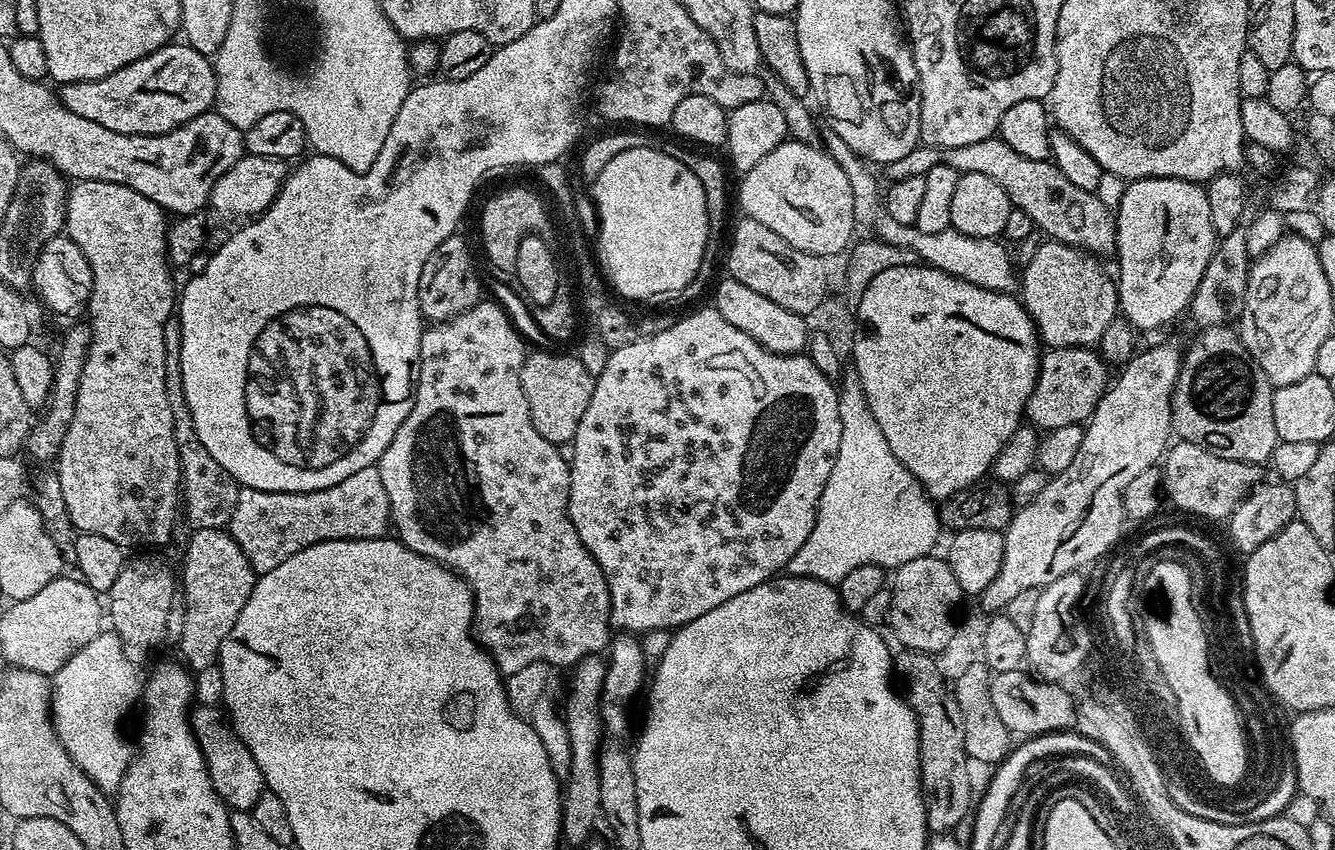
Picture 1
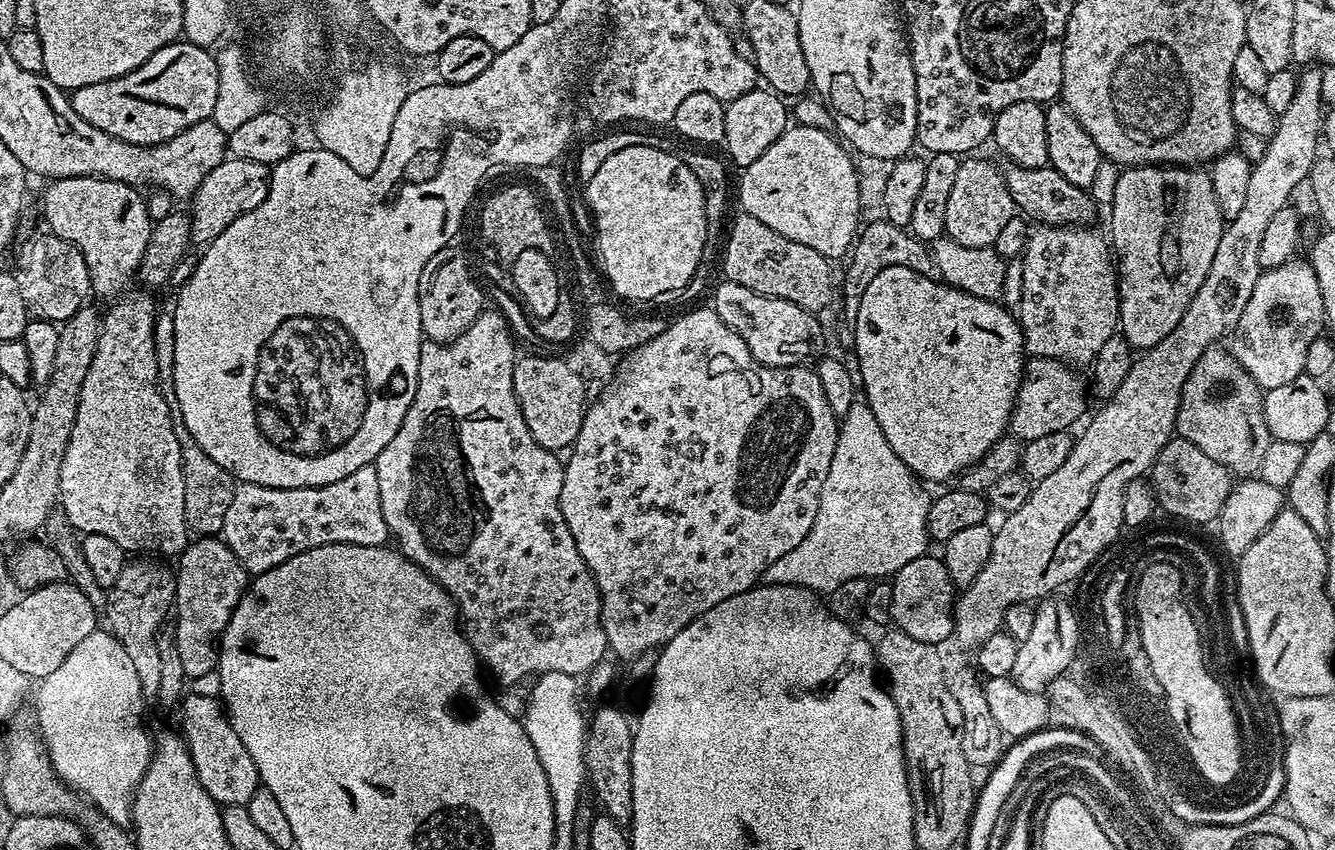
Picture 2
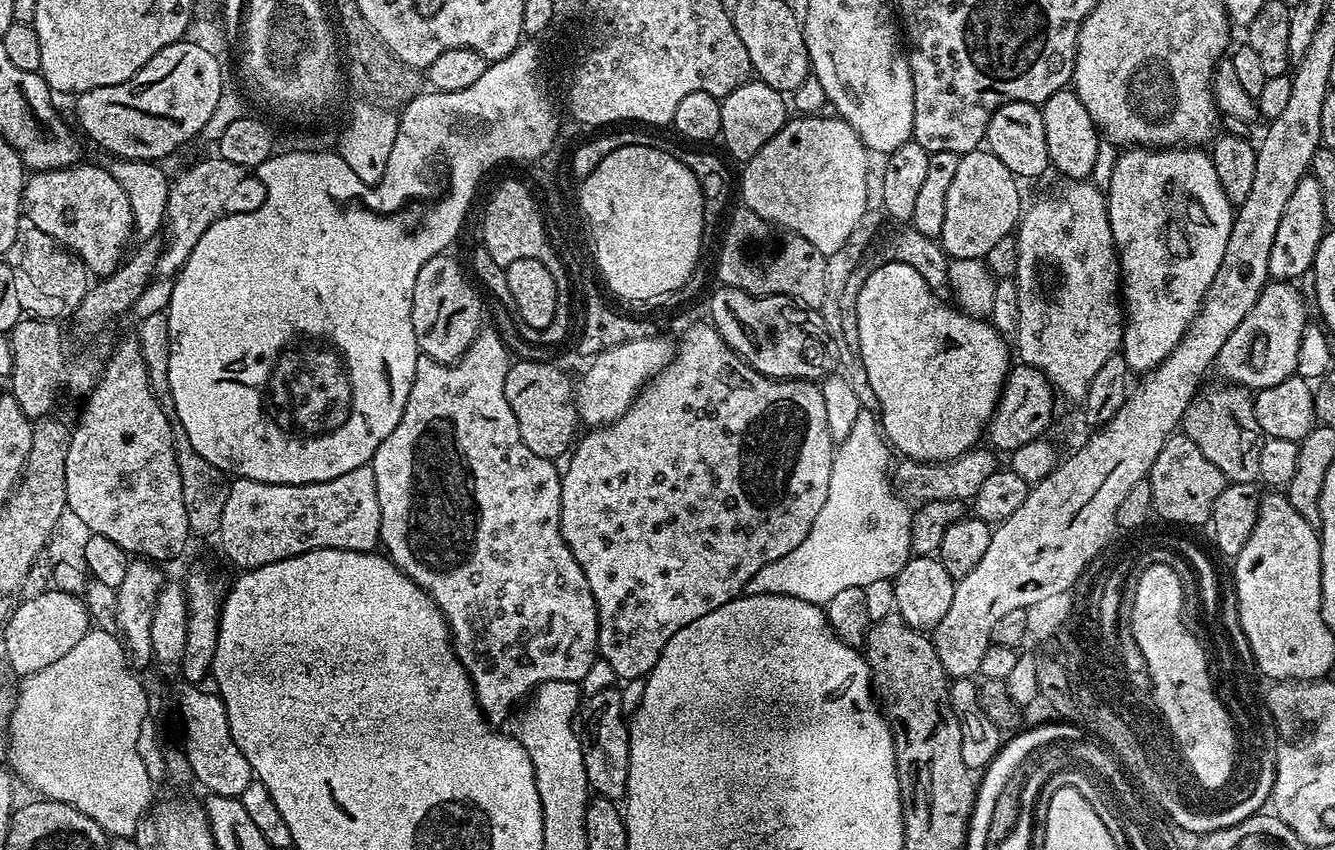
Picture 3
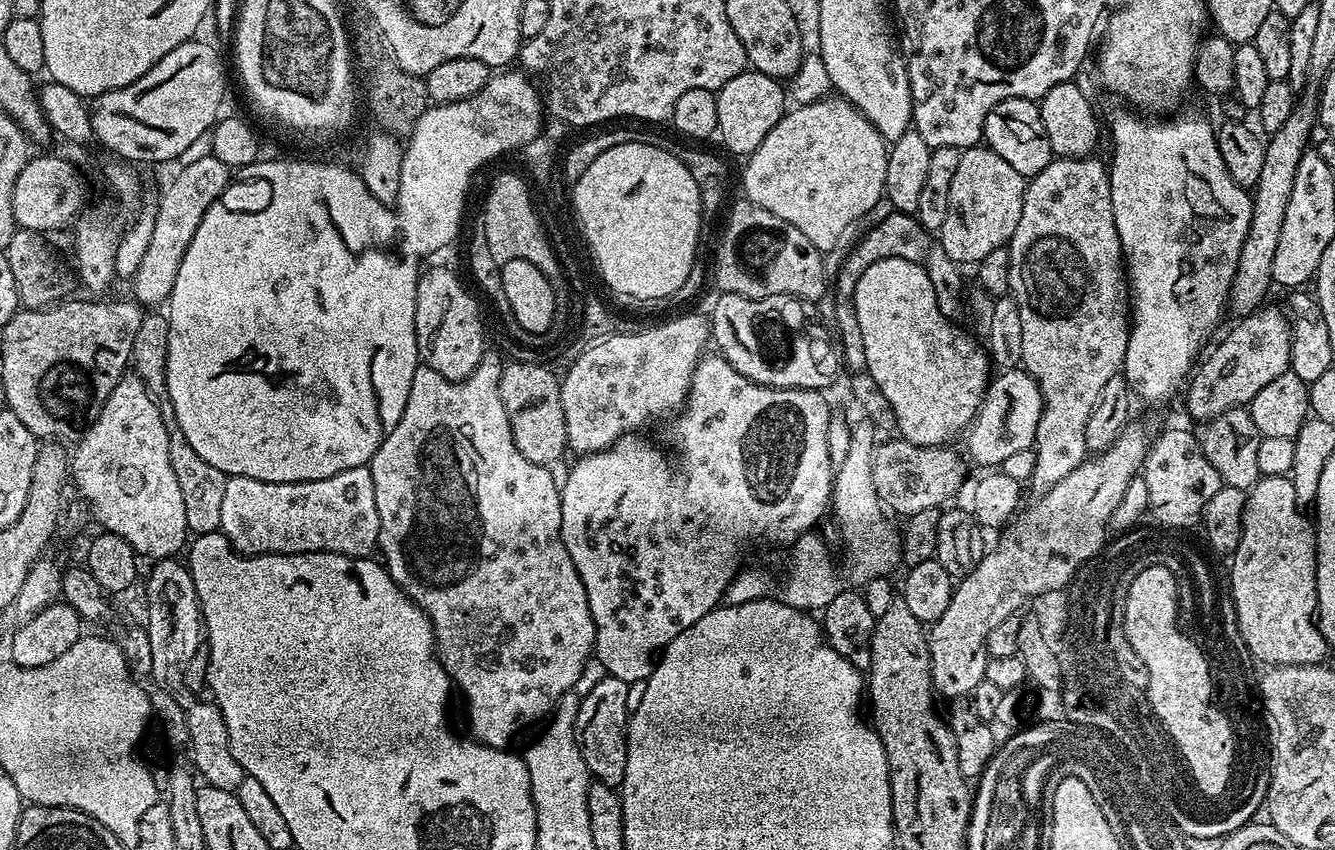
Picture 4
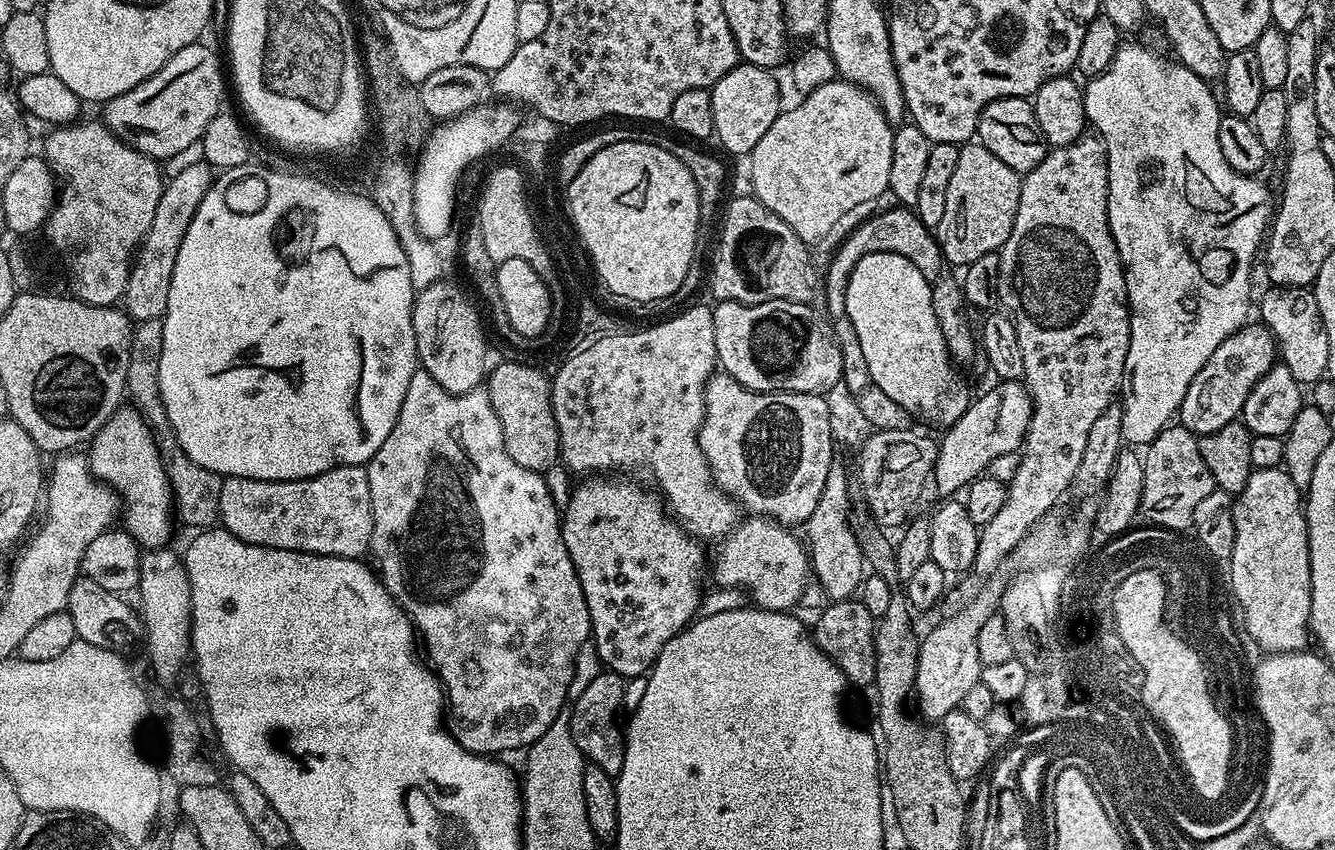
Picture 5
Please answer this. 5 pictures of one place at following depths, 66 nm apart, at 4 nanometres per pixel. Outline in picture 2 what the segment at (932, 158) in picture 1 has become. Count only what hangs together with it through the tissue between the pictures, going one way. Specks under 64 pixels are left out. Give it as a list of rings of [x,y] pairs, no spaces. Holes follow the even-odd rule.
[[[1009,163],[1003,169],[1004,181],[1010,190],[1010,198],[1017,209],[1029,221],[1044,226],[1088,226],[1096,216],[1096,204],[1088,197],[1085,189],[1074,186],[1050,166],[1027,168],[1021,164]],[[1008,167],[1008,168],[1007,168]]]

